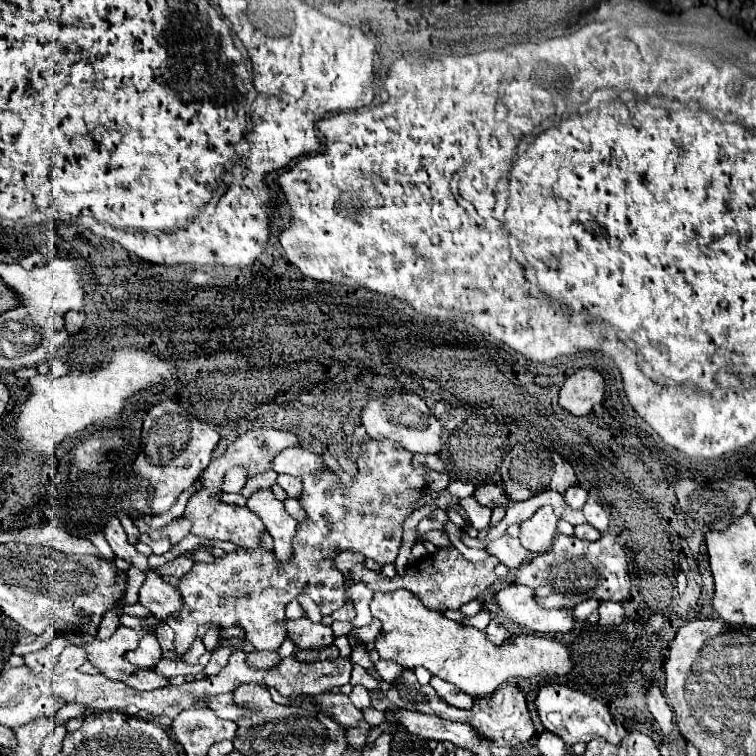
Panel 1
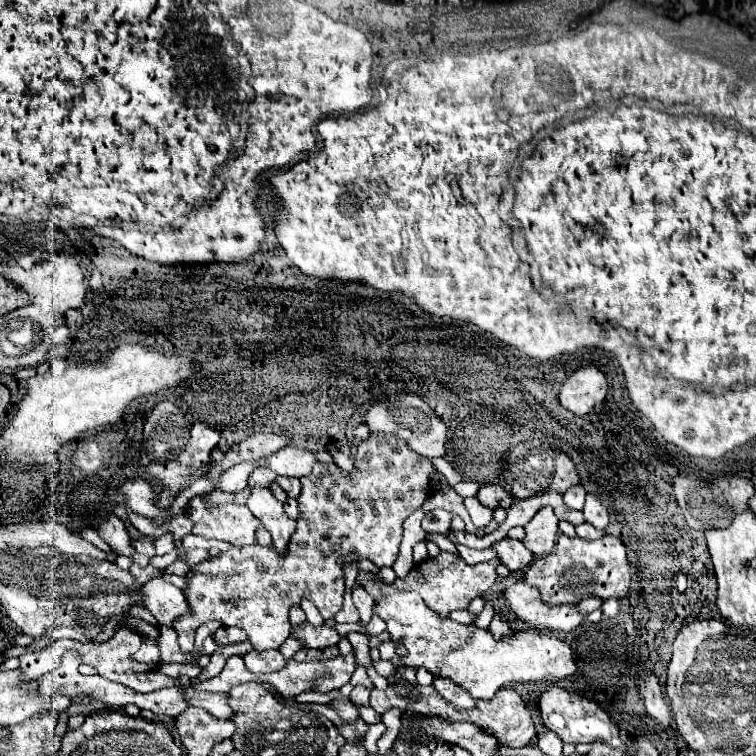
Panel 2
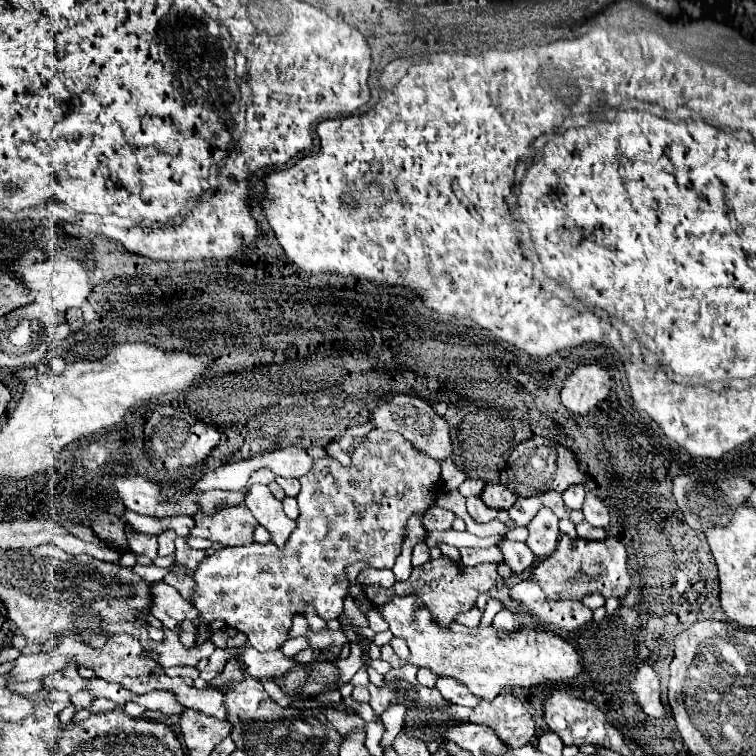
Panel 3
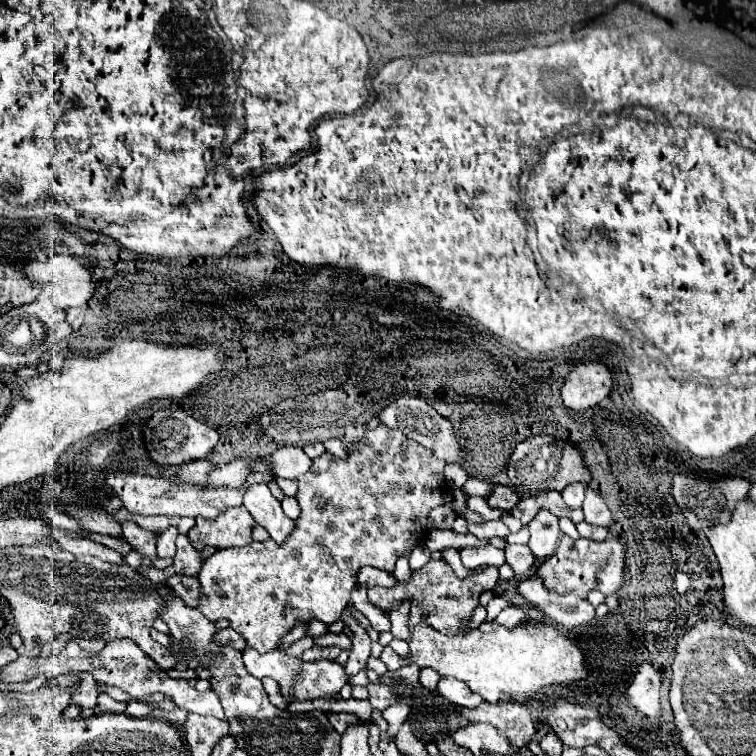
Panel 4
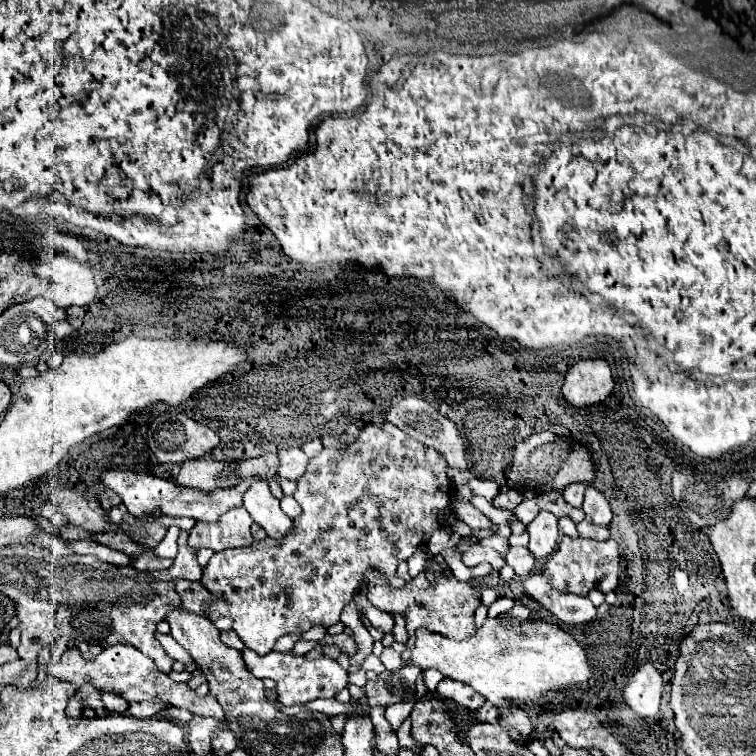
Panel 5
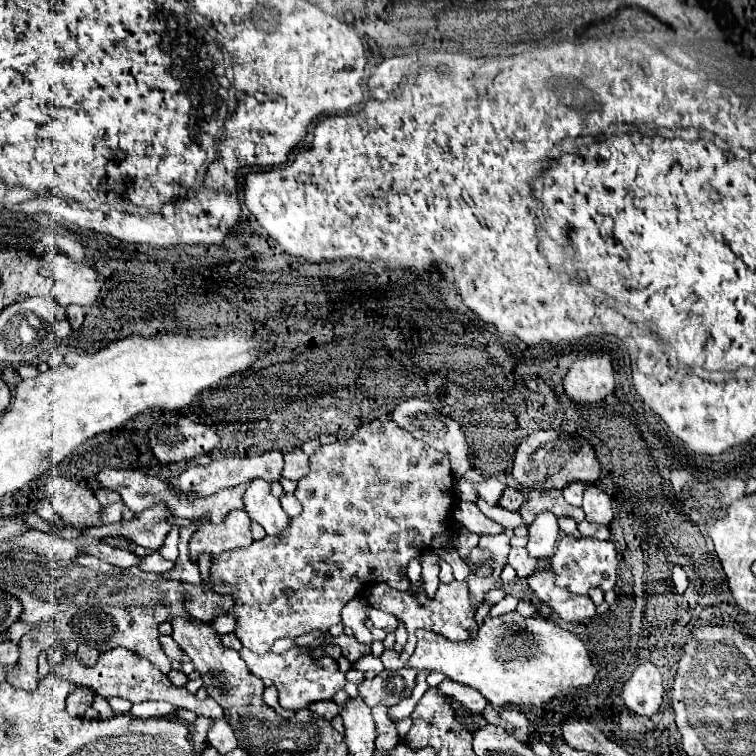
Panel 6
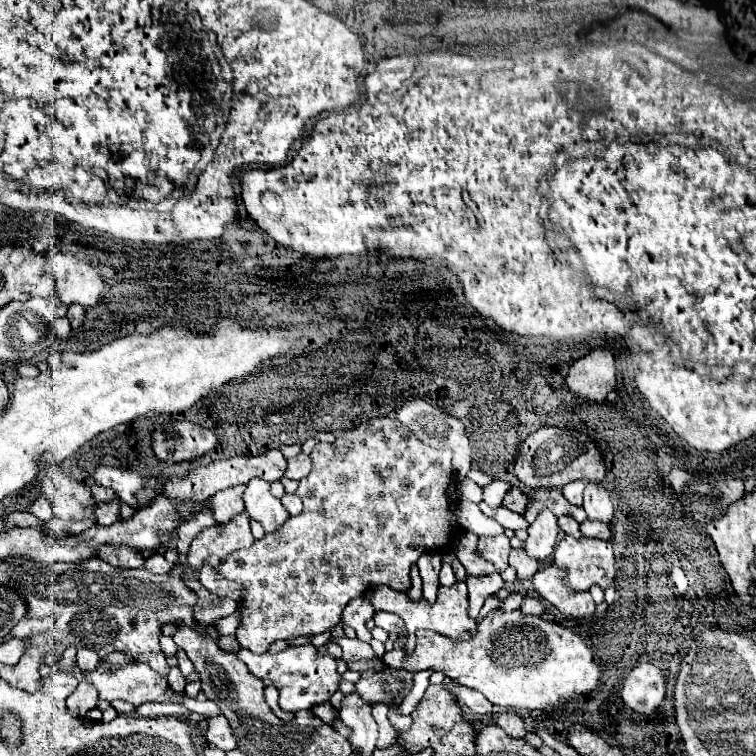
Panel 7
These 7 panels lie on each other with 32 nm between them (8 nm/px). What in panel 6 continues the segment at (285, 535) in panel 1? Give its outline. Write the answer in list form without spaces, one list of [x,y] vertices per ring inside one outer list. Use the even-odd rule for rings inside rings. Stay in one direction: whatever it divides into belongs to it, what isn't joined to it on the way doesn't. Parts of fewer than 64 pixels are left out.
[[[254,478],[244,494],[244,508],[254,522],[258,522],[268,536],[280,536],[290,518],[280,506],[280,500],[270,494],[270,484]]]

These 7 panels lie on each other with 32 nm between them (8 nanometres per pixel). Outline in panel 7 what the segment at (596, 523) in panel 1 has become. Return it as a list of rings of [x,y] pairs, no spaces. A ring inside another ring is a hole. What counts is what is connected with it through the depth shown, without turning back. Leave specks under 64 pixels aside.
[[[588,482],[584,490],[584,510],[588,520],[598,520],[608,524],[612,520],[612,500],[602,484]]]

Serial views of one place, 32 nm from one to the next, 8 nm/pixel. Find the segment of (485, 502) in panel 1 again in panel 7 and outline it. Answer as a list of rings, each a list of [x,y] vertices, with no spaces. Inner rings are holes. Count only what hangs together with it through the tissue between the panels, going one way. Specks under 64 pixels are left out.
[[[518,488],[508,490],[508,492],[506,492],[506,496],[504,496],[504,500],[502,500],[502,506],[504,506],[504,508],[514,510],[514,512],[518,512],[518,514],[522,514],[522,512],[524,512],[526,504],[528,504],[528,496],[526,496],[526,494],[522,494]]]

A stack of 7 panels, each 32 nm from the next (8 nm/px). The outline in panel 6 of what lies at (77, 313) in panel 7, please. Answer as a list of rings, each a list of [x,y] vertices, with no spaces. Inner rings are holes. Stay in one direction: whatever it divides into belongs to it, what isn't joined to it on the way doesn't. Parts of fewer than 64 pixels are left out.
[[[68,306],[66,308],[66,314],[68,314],[68,322],[74,330],[78,330],[82,326],[82,320],[84,320],[84,308],[82,306]]]

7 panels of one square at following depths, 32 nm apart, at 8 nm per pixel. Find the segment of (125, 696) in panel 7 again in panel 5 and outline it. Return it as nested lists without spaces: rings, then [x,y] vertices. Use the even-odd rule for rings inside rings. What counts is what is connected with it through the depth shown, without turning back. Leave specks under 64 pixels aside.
[[[118,642],[114,646],[106,646],[92,660],[86,660],[82,656],[82,652],[78,650],[78,646],[68,646],[64,650],[64,654],[60,656],[60,660],[48,660],[46,662],[46,668],[48,668],[48,674],[50,676],[70,680],[76,688],[82,682],[90,680],[100,692],[120,692],[128,702],[144,702],[144,700],[152,700],[152,698],[162,698],[164,702],[170,702],[176,708],[186,708],[192,714],[212,716],[212,718],[224,720],[224,710],[222,710],[222,706],[218,704],[218,700],[210,692],[206,696],[198,696],[196,690],[192,690],[186,682],[176,684],[172,678],[168,678],[168,674],[160,672],[156,668],[156,664],[148,656],[144,656],[132,644]]]

